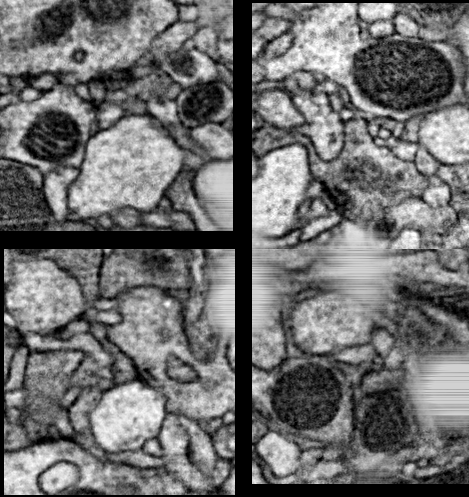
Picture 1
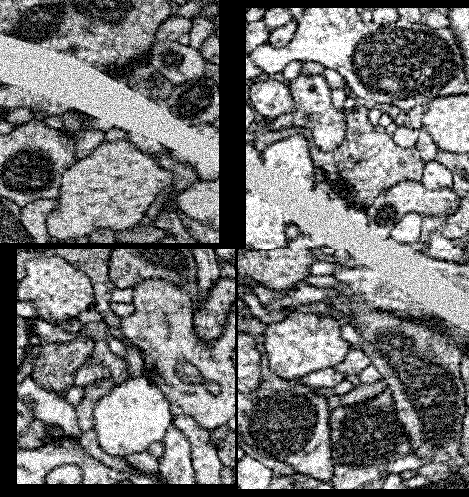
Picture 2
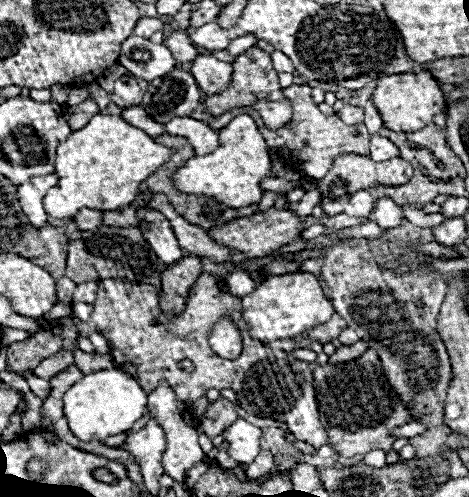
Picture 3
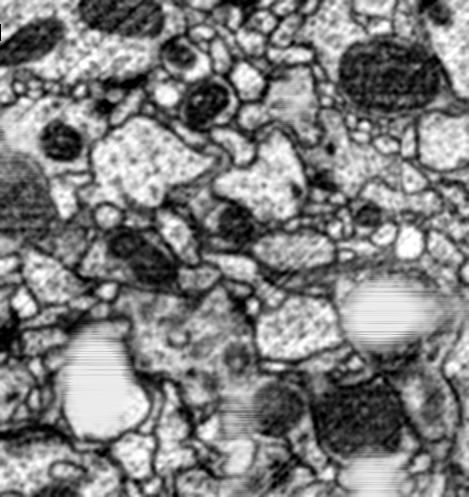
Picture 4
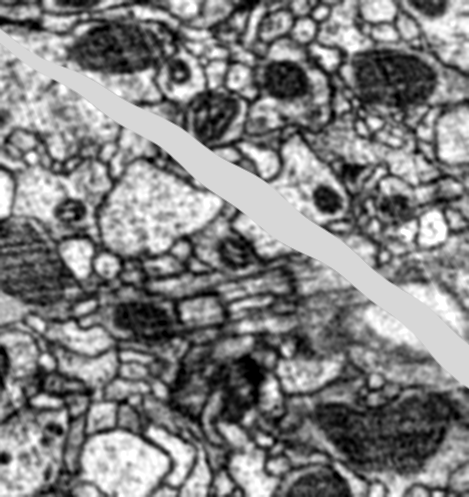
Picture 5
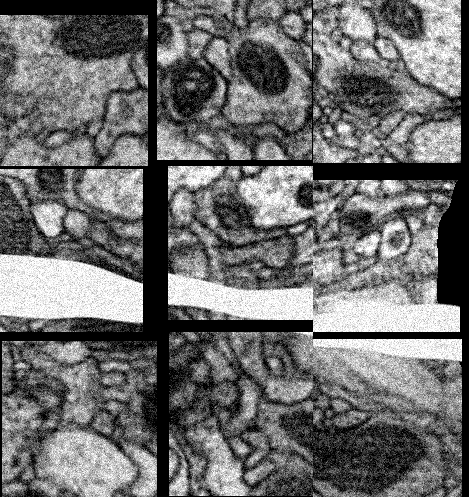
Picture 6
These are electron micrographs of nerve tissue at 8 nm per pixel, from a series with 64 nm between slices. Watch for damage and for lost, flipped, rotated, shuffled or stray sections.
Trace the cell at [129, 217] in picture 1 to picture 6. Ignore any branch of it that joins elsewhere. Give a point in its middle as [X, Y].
[76, 222]

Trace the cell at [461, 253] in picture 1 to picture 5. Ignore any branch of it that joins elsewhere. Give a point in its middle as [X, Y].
[434, 232]

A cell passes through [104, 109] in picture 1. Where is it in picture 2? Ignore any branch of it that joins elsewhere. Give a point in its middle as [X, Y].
[88, 142]

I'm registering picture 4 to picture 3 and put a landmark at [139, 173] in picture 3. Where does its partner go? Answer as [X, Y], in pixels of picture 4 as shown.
[170, 179]

